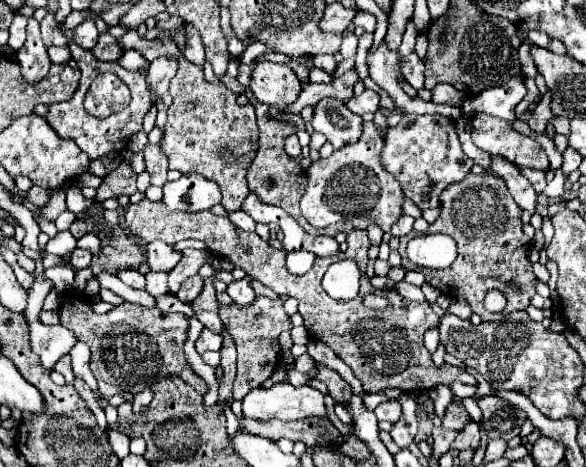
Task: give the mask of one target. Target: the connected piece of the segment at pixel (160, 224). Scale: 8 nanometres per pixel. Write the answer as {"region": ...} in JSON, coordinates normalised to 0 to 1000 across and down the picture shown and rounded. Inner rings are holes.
{"region":[[[244,424],[237,437],[224,437],[213,454],[213,480],[217,480],[217,493],[220,493],[220,505],[227,505],[230,514],[237,514],[237,522],[254,522],[261,514],[278,514],[285,522],[299,522],[305,514],[316,514],[316,510],[333,510],[333,514],[346,514],[353,522],[353,535],[367,548],[381,548],[381,552],[391,552],[398,561],[398,570],[411,574],[425,595],[452,608],[456,617],[462,617],[466,625],[473,630],[486,630],[486,634],[500,634],[510,642],[510,668],[520,685],[520,702],[527,711],[527,719],[534,724],[544,724],[551,732],[558,732],[568,754],[602,792],[602,801],[616,814],[619,822],[619,835],[623,839],[650,839],[650,835],[664,835],[664,831],[681,831],[684,839],[729,839],[732,831],[746,827],[746,822],[770,822],[770,818],[787,818],[787,822],[814,822],[814,814],[794,797],[790,788],[742,788],[739,784],[739,771],[732,762],[732,754],[725,749],[722,741],[722,715],[732,707],[732,702],[742,702],[749,698],[749,677],[739,668],[739,660],[729,651],[729,647],[701,647],[695,638],[688,638],[677,621],[643,621],[633,612],[626,587],[623,587],[623,574],[626,574],[626,535],[630,535],[630,510],[626,510],[626,497],[623,493],[599,493],[590,503],[592,533],[585,544],[578,544],[578,552],[592,552],[592,546],[599,546],[599,552],[609,561],[613,578],[616,578],[614,597],[614,625],[609,638],[602,642],[568,642],[548,612],[548,595],[555,587],[555,578],[568,563],[568,552],[573,559],[575,548],[541,550],[534,574],[517,587],[517,591],[503,591],[503,587],[493,587],[493,578],[486,574],[486,548],[490,540],[486,535],[476,535],[476,531],[466,531],[459,527],[459,518],[452,518],[442,501],[435,497],[418,497],[411,488],[404,488],[387,463],[367,463],[360,450],[357,450],[357,467],[346,467],[343,463],[346,454],[292,454],[285,450],[285,441],[271,428],[271,433],[258,433],[254,424]],[[630,625],[640,625],[640,630],[650,630],[650,634],[660,634],[664,647],[667,647],[667,660],[660,668],[637,668],[630,660],[623,660],[616,651],[616,638]]]}

